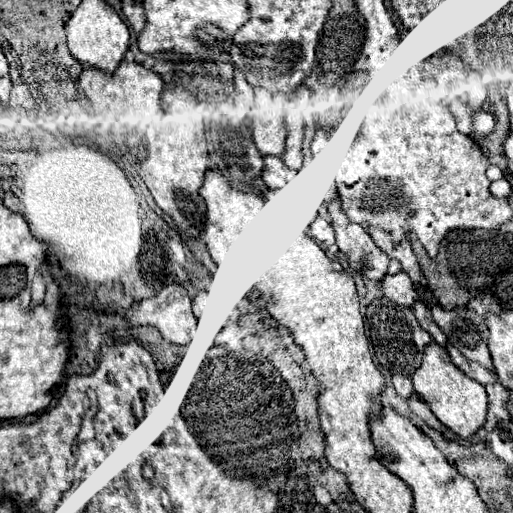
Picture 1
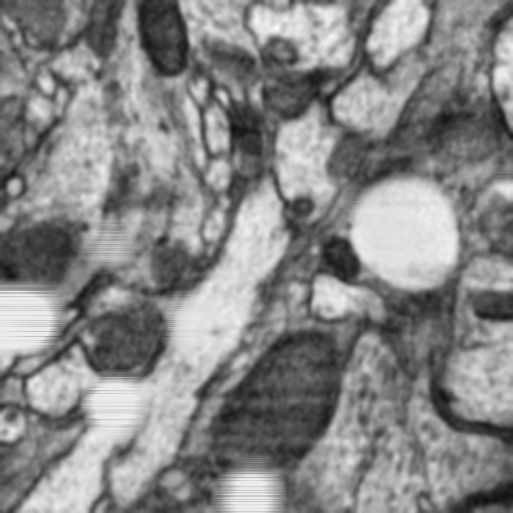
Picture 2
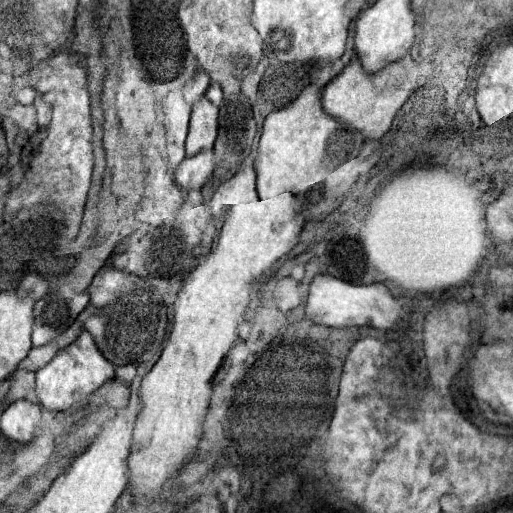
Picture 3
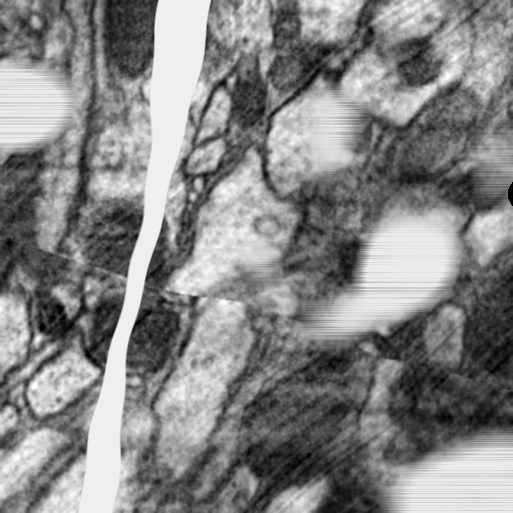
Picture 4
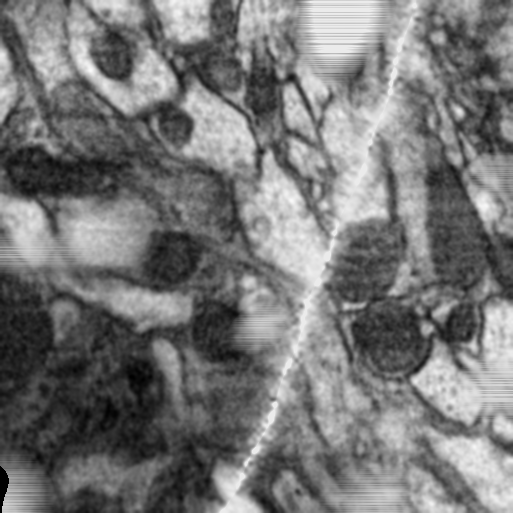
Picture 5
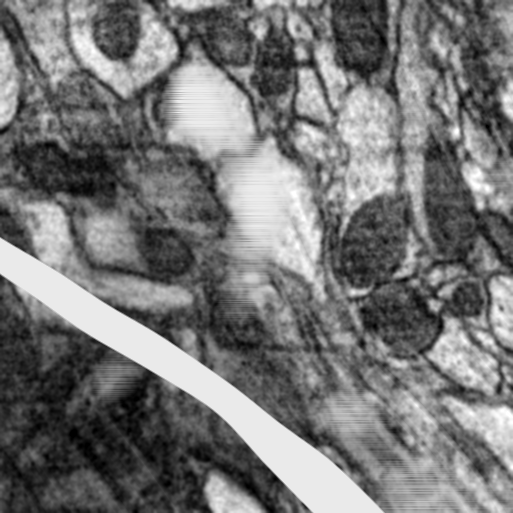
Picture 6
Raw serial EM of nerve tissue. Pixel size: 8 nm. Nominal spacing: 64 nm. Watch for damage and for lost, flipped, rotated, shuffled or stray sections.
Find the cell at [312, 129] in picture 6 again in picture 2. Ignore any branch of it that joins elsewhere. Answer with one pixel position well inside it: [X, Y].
[220, 179]

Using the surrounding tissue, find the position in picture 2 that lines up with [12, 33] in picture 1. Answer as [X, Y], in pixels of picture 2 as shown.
[485, 10]

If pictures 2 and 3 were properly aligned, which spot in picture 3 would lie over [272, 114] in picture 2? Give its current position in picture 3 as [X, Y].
[263, 109]

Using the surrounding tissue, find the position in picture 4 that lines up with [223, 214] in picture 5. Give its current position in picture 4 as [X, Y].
[319, 217]

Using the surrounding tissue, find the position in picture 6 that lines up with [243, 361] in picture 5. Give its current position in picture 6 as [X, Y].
[258, 354]

